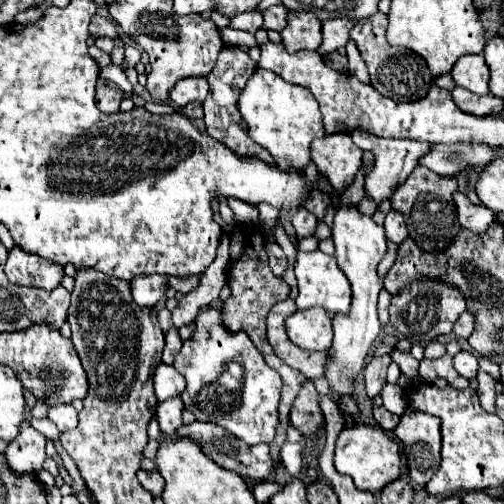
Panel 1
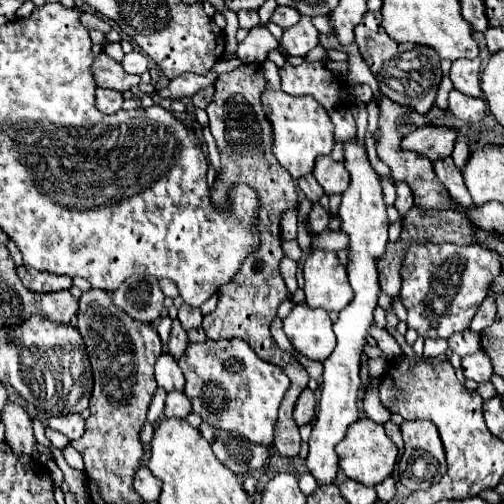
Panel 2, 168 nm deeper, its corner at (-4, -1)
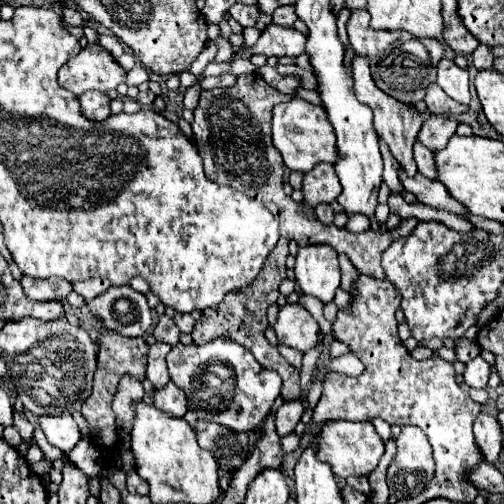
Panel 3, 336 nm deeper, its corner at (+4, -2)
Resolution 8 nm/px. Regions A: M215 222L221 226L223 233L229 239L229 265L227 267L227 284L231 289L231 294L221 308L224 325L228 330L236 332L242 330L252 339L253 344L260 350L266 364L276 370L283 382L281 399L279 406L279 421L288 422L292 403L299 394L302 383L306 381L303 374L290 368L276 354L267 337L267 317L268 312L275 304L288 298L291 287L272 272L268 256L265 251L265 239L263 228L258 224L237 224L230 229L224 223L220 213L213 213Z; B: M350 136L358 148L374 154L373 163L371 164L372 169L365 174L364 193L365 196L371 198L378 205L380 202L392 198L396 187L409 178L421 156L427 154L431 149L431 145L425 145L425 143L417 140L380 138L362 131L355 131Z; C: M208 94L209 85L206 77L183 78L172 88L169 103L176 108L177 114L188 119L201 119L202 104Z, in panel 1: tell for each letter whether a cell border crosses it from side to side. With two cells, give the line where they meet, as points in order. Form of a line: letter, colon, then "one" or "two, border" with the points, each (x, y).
A: one
B: one
C: two, border (201, 104), (192, 101), (189, 104), (176, 108)

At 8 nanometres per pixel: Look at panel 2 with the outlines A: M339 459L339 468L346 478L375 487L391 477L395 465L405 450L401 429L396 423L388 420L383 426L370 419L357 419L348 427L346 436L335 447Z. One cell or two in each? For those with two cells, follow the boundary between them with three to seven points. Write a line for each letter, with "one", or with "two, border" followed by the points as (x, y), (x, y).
A: two, border (383, 426), (385, 434), (398, 449), (396, 455), (398, 460)

